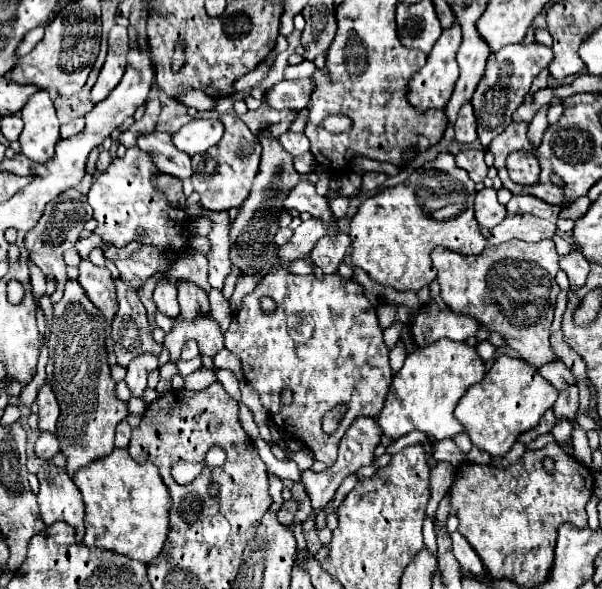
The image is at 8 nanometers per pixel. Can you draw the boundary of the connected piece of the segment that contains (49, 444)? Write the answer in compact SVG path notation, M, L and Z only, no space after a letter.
M42 433L34 447L36 455L42 459L52 459L56 453L60 453L60 445L56 441L56 433Z

